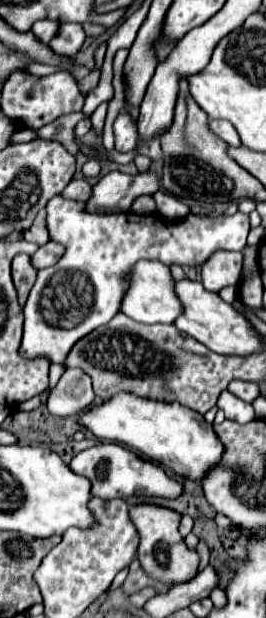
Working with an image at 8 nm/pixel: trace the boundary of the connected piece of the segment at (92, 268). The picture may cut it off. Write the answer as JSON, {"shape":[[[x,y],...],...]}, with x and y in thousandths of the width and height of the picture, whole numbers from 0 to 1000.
{"shape":[[[211,316],[173,332],[180,351],[180,371],[188,371],[188,390],[211,390],[241,396],[241,413],[226,422],[195,432],[150,435],[135,458],[105,477],[98,497],[90,497],[90,545],[75,571],[90,578],[135,578],[173,574],[188,587],[241,591],[241,581],[263,568],[263,561],[338,536],[353,536],[376,526],[398,526],[459,494],[459,484],[489,461],[489,445],[504,435],[504,426],[526,419],[586,419],[617,429],[677,429],[677,432],[744,432],[759,429],[789,409],[820,403],[857,406],[910,406],[925,400],[925,383],[940,374],[932,348],[887,345],[872,351],[744,351],[707,345],[699,351],[669,358],[632,358],[594,345],[571,348],[496,348],[496,345],[421,345],[421,348],[361,348],[323,345],[316,328],[241,322],[233,316]]]}

